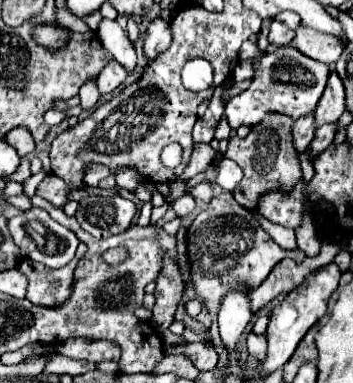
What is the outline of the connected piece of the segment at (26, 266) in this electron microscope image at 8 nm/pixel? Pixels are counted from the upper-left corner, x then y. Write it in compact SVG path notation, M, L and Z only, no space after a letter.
M80 244L72 262L66 264L64 268L58 268L58 270L46 268L42 264L30 262L30 260L18 262L16 270L22 272L28 278L26 298L32 304L38 304L38 306L58 306L58 304L62 304L70 296L70 282L72 282L74 268L86 256L86 252L88 252L88 246Z

